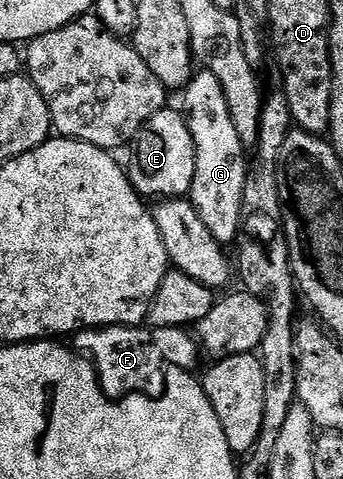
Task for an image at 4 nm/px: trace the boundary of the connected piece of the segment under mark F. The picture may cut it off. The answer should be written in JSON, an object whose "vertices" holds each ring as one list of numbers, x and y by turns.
{"vertices":[[110,326,86,328,74,336,73,348,89,357,98,375,103,393,115,401,128,395,141,394,149,399,162,399,166,392,166,366,153,336,140,327]]}

